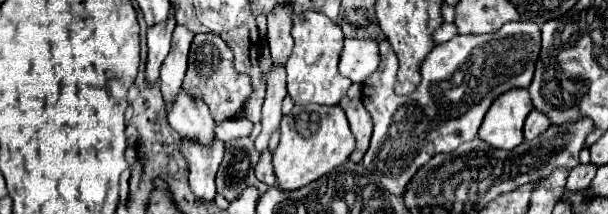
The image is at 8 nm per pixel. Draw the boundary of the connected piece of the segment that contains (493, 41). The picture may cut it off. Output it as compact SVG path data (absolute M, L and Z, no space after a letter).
M508 22L504 28L484 34L484 36L454 36L446 44L438 44L428 58L422 64L422 82L418 90L414 90L410 96L396 96L394 82L390 84L390 72L394 70L394 50L388 40L380 44L382 64L380 68L364 82L362 88L362 102L368 108L372 120L374 120L374 134L370 148L364 156L364 166L372 174L376 174L382 182L382 186L402 196L406 190L406 184L414 176L414 172L426 164L434 154L438 152L454 152L462 142L470 142L476 138L476 132L482 124L484 114L488 112L490 104L504 92L512 88L528 88L532 82L536 60L540 56L540 26L534 22Z

